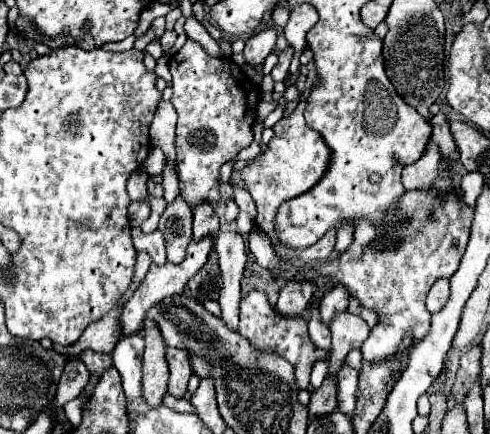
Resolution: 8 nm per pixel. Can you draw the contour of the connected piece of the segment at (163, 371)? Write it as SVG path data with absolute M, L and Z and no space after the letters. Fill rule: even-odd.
M151 319L145 321L143 339L145 339L143 397L151 407L159 407L167 391L167 379L169 379L169 367L165 363L167 345L161 339L161 331L157 331L157 325Z

